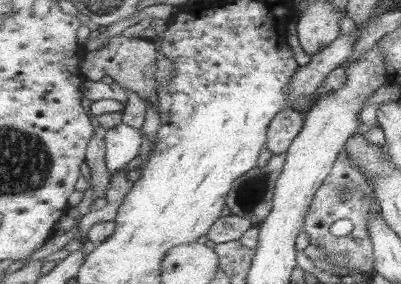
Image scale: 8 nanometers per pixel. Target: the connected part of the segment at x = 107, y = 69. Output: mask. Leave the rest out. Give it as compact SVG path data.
M116 35L108 40L102 49L86 52L83 56L83 75L86 80L100 81L104 75L109 75L114 81L120 83L140 94L148 105L154 104L156 110L160 111L160 99L158 99L158 82L156 82L156 71L158 71L158 49L152 39L144 37L124 37Z

